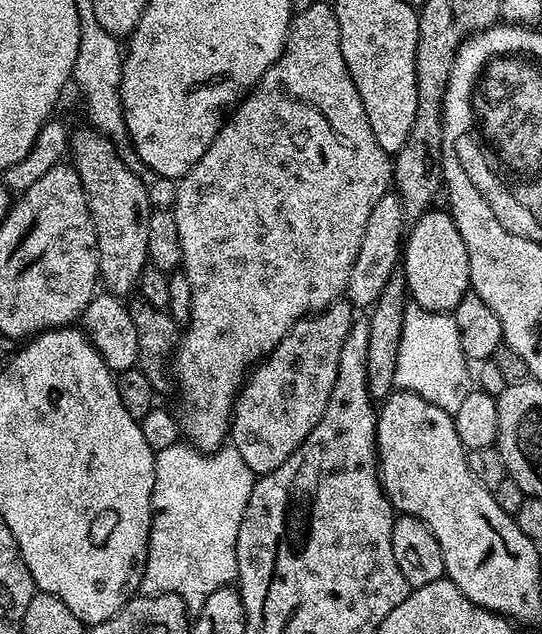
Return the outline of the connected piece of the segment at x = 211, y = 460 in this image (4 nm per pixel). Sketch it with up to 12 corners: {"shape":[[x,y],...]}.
{"shape":[[155,454],[142,591],[198,610],[237,576],[255,473]]}

